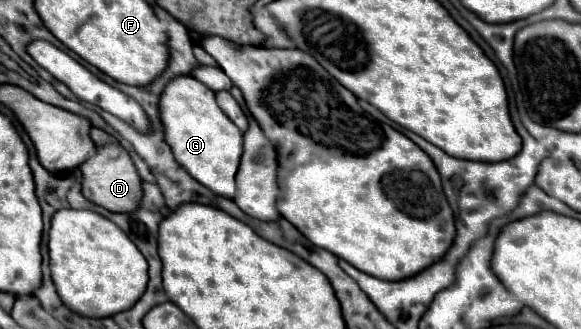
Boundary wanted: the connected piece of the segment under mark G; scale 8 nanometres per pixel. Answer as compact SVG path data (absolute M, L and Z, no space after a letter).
M178 76L162 92L160 112L166 128L166 142L172 146L176 160L190 172L190 176L194 176L214 194L234 198L234 178L242 156L242 132L220 110L216 92L192 76Z

